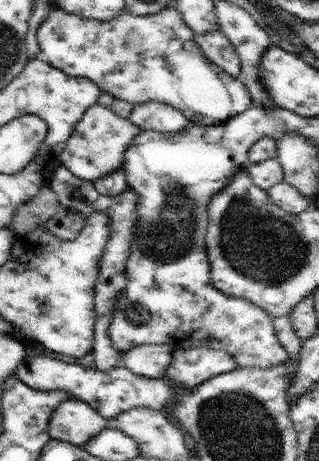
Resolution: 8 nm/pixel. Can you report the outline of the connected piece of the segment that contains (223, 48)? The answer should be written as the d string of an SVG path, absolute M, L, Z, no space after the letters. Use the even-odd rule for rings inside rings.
M215 30L207 34L194 34L193 40L211 63L223 68L233 78L241 77L239 54L223 32Z

